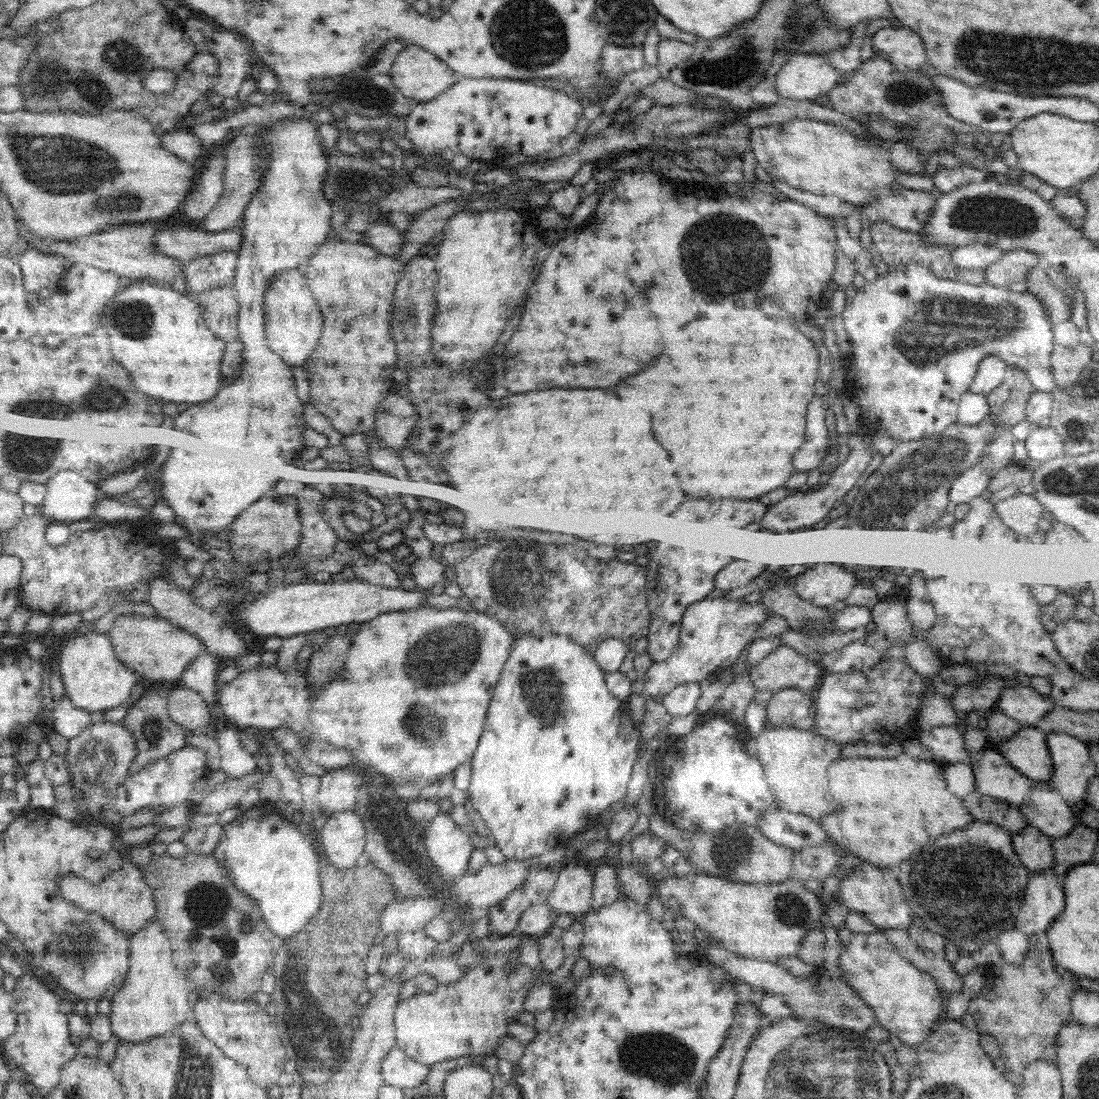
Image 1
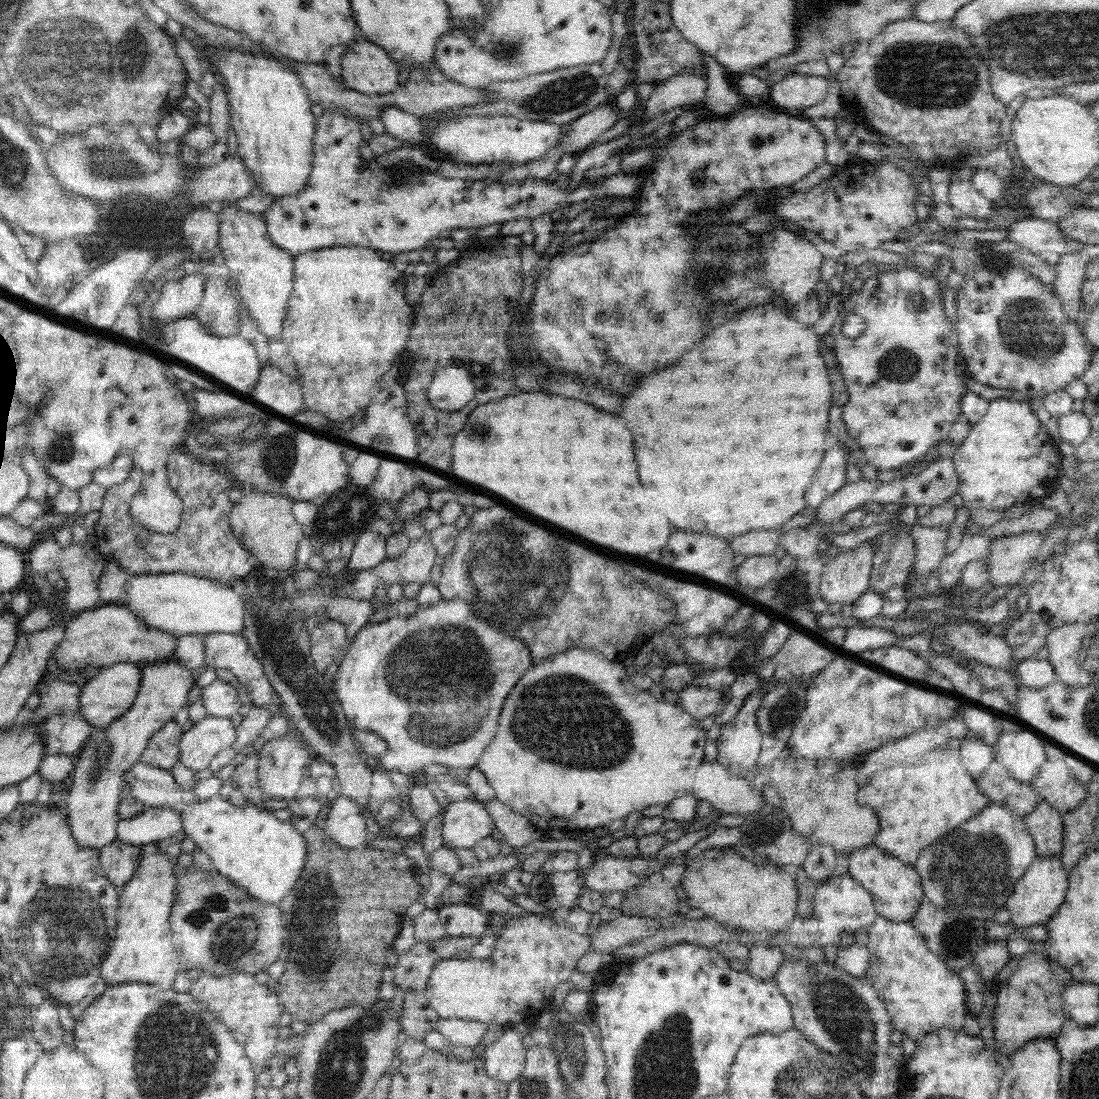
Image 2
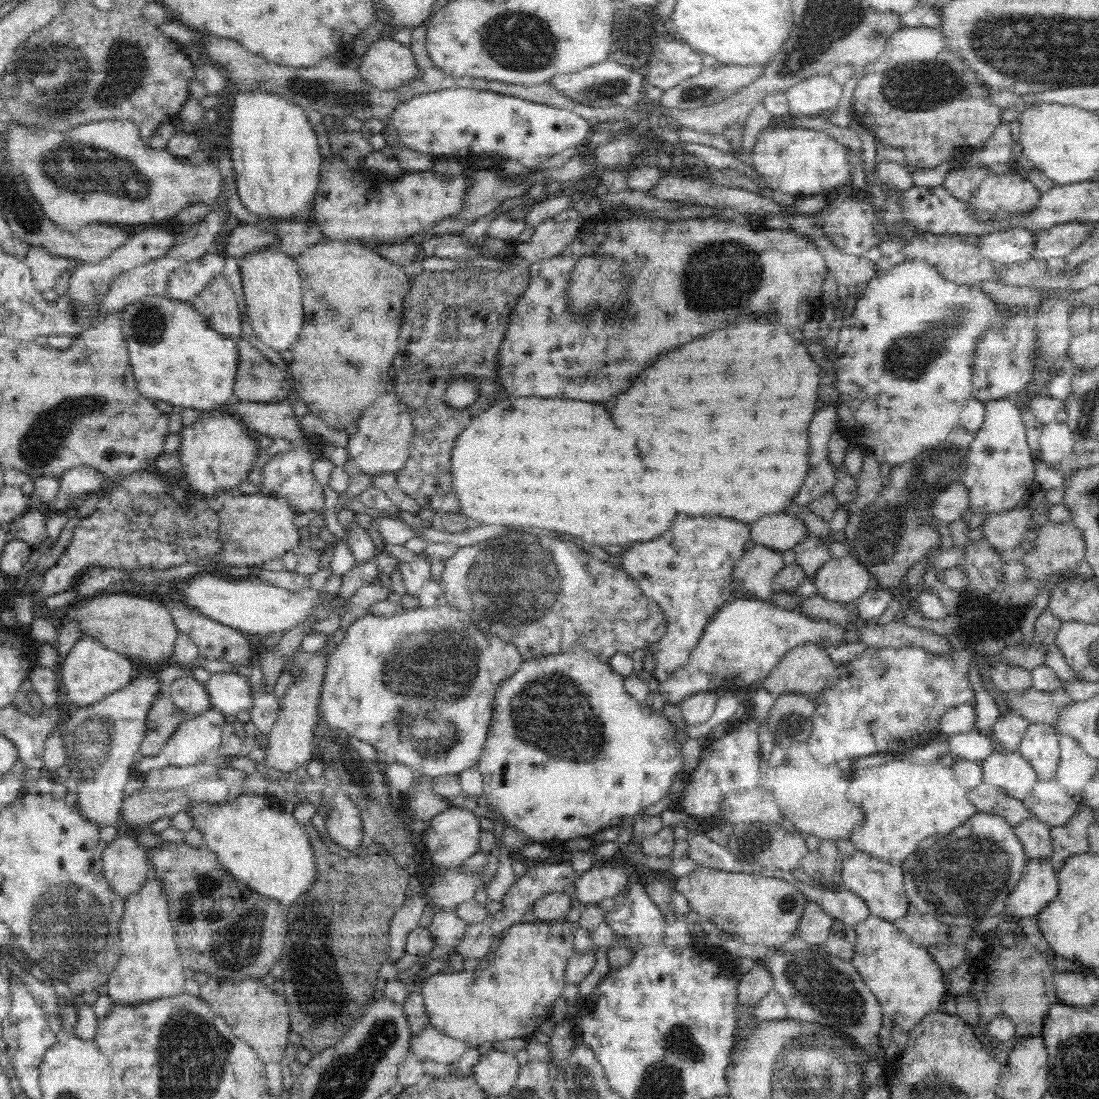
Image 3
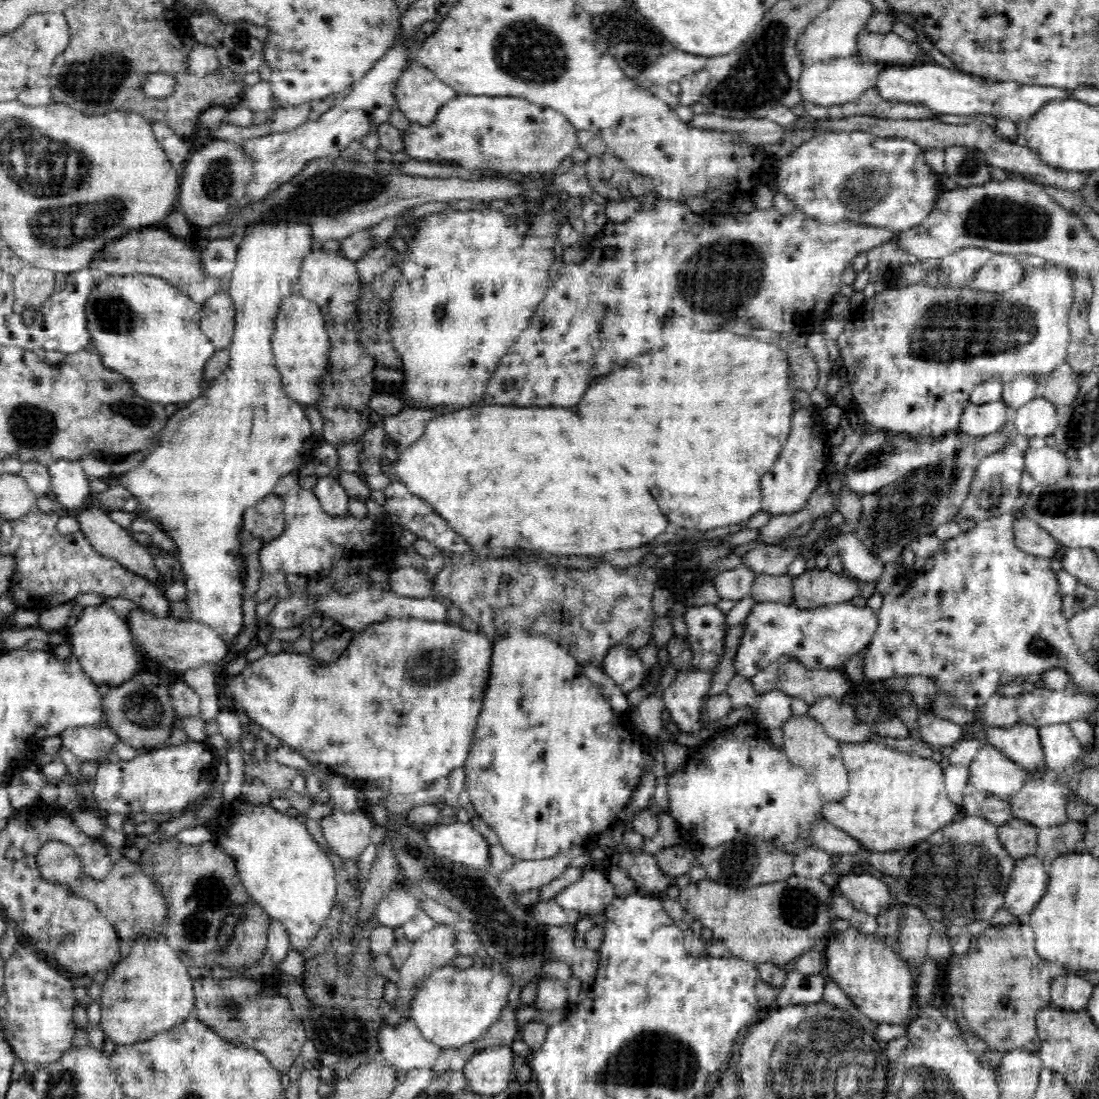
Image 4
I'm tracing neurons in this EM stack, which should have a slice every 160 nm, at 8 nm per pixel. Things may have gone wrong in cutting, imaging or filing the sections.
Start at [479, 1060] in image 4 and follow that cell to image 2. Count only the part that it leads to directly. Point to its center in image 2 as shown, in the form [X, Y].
[505, 1059]

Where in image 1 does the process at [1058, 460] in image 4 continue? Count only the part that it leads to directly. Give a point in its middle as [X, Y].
[1044, 444]

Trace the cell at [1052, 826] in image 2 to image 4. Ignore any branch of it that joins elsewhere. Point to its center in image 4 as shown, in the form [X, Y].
[1021, 839]

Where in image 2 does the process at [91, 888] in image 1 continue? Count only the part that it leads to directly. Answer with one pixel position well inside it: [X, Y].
[120, 860]

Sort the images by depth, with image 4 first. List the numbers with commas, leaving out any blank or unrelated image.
4, 1, 3, 2

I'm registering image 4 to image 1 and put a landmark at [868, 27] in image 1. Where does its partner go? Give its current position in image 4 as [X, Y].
[882, 30]

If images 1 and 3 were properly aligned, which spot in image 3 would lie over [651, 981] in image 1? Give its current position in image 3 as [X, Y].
[665, 974]

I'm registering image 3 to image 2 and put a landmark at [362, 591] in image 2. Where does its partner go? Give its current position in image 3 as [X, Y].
[360, 592]

